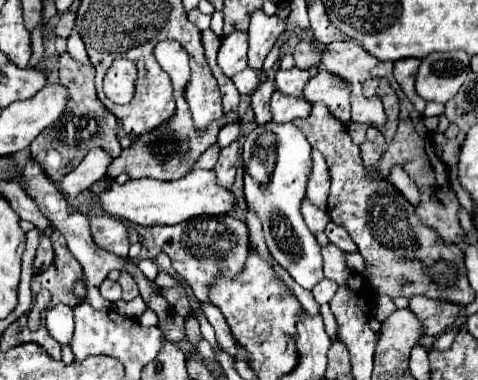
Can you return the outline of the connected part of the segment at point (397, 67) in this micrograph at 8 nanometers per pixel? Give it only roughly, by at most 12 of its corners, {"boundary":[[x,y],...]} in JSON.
{"boundary":[[420,60],[394,62],[394,78],[422,112],[426,102],[414,90]]}

